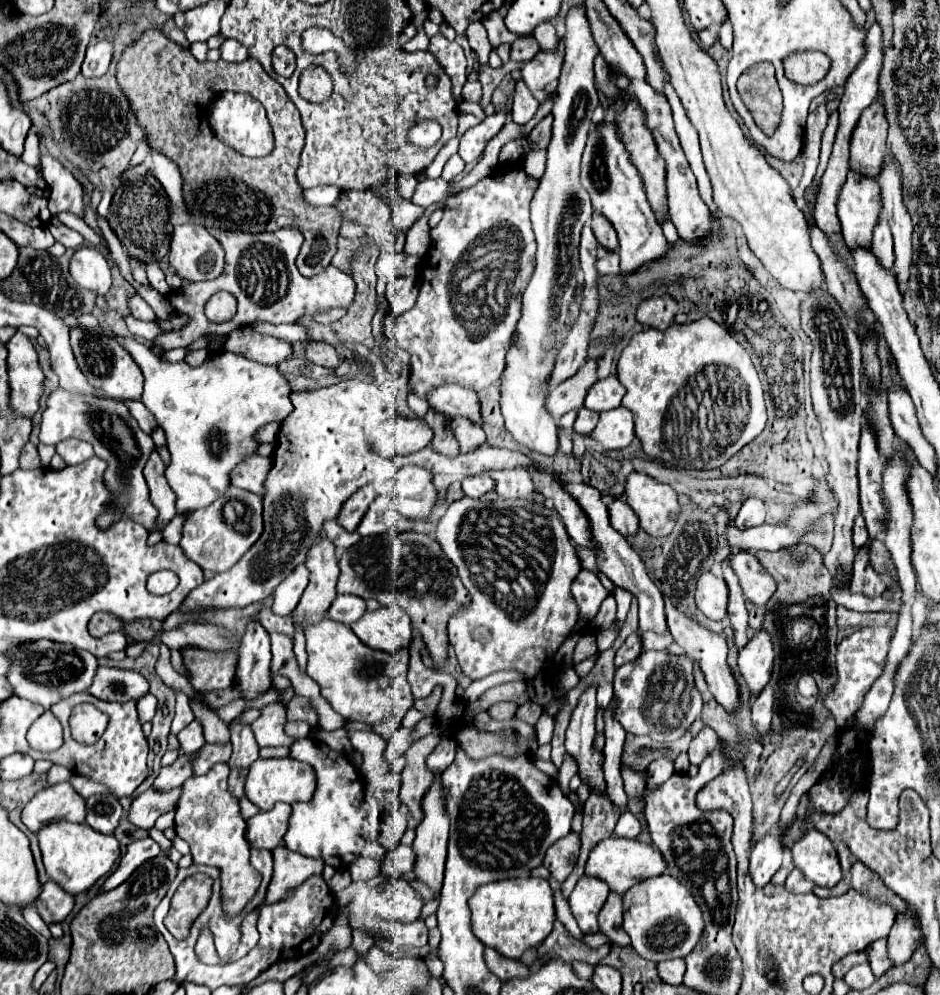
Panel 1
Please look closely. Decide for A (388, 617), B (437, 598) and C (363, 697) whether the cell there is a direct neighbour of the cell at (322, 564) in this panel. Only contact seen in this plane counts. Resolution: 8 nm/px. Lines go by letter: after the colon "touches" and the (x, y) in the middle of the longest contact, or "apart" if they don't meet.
A: apart
B: touches (338, 574)
C: touches (314, 622)

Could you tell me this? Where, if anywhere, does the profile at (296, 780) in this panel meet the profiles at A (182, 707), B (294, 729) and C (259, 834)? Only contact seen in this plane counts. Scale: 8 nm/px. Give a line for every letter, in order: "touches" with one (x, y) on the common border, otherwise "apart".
A: apart
B: apart
C: touches (274, 804)

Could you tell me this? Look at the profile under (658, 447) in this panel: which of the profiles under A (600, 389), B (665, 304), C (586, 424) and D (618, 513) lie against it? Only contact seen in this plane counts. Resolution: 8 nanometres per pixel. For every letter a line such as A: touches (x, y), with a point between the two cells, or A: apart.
A: touches (623, 386)
B: touches (660, 329)
C: apart
D: apart

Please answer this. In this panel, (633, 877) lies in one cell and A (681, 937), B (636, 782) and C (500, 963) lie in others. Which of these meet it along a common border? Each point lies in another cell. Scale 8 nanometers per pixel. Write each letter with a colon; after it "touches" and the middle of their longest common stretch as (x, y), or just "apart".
A: touches (640, 880)
B: touches (642, 841)
C: apart

